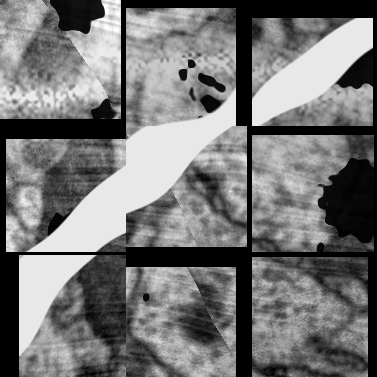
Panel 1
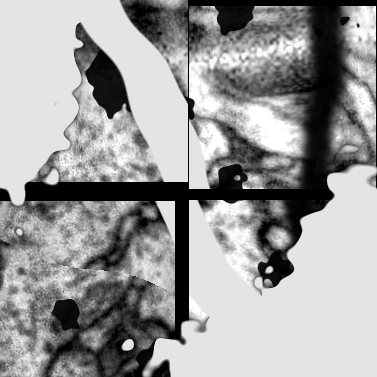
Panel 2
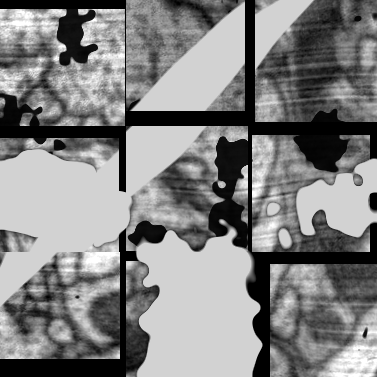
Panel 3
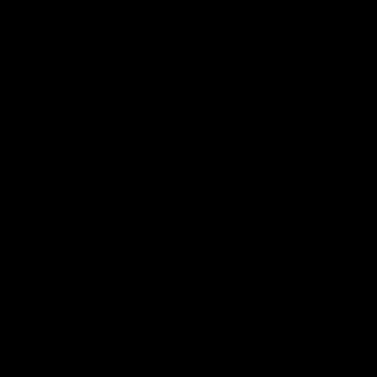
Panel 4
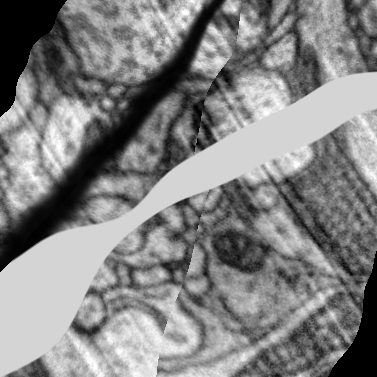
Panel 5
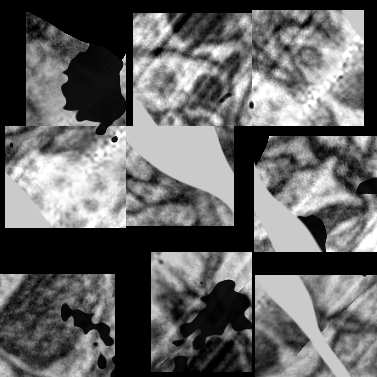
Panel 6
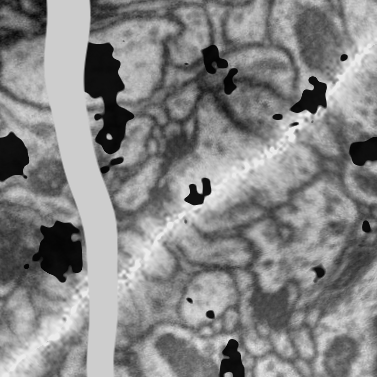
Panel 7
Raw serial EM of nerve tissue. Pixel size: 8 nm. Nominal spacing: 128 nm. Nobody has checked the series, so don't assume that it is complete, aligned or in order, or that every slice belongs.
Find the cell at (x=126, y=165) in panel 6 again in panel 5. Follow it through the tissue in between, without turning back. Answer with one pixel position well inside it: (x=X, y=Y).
(x=282, y=54)

